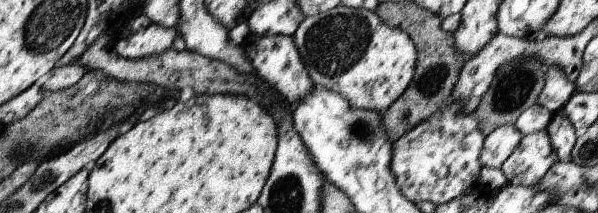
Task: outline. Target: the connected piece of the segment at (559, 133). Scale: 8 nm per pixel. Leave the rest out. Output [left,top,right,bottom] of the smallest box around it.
[547,110,578,161]

